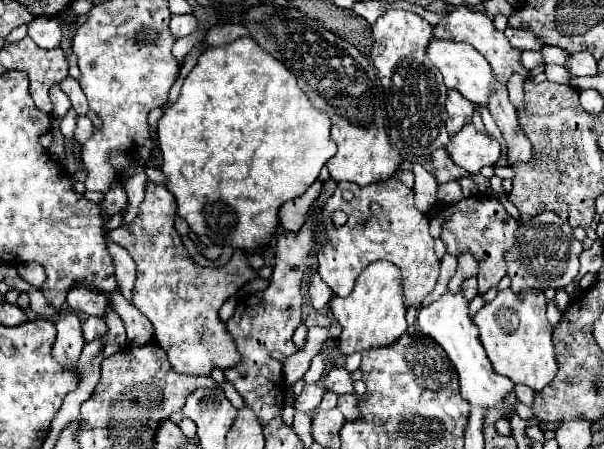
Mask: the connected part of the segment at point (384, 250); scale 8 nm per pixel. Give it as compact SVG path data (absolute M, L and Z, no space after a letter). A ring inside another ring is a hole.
M396 176L364 188L358 188L350 182L340 182L324 204L324 230L328 242L318 252L318 274L332 288L334 296L348 296L362 268L376 260L388 260L402 268L406 306L418 308L422 300L434 290L440 274L440 262L434 254L430 220L416 208L412 188L406 188ZM344 190L350 190L354 194L350 202L342 198ZM336 210L348 214L348 222L344 226L334 226L332 214Z

